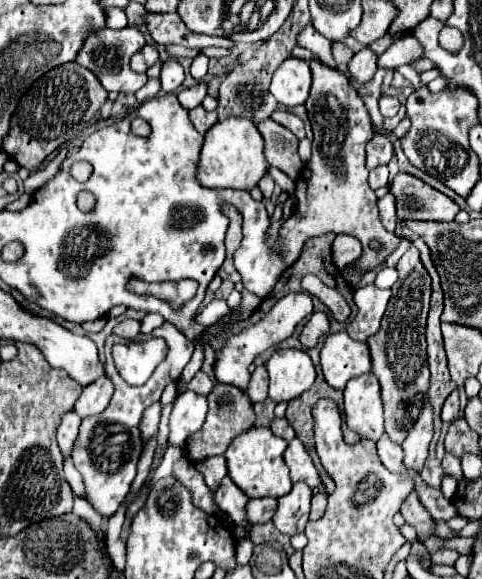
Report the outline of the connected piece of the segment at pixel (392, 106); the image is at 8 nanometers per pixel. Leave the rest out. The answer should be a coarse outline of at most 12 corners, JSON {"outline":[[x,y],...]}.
{"outline":[[382,94],[382,116],[396,116],[400,100],[396,96]]}

